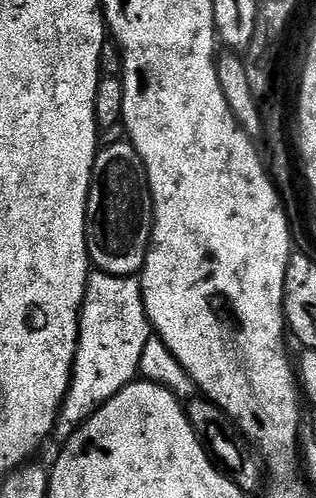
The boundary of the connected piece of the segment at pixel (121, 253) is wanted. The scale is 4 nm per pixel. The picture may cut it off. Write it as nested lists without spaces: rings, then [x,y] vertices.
[[[121,139],[96,154],[86,207],[88,260],[101,273],[136,277],[152,242],[152,196],[142,159],[131,141]]]

